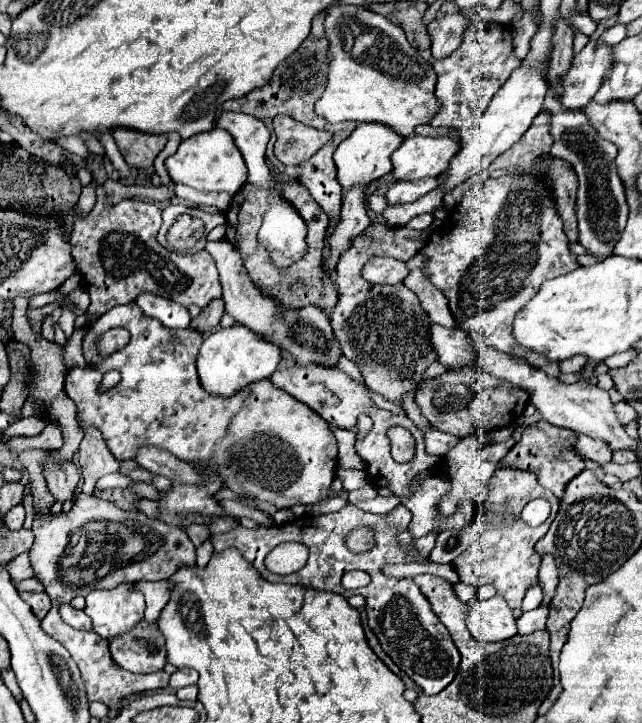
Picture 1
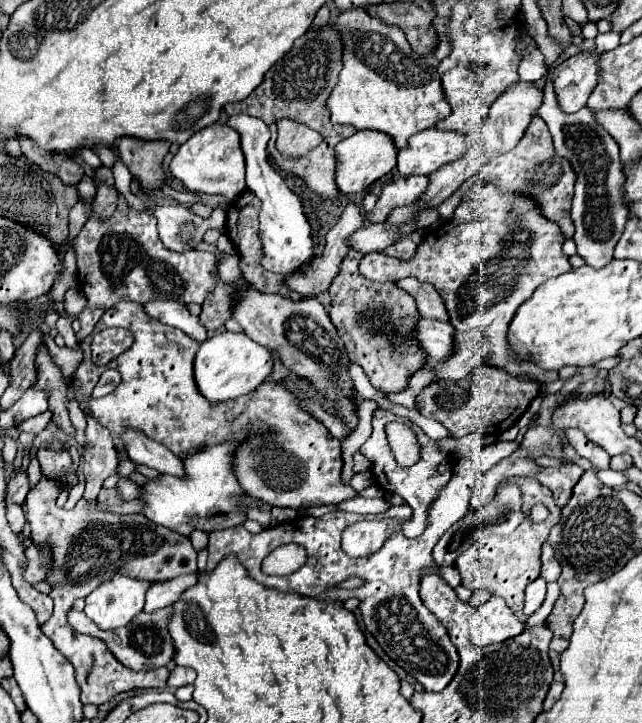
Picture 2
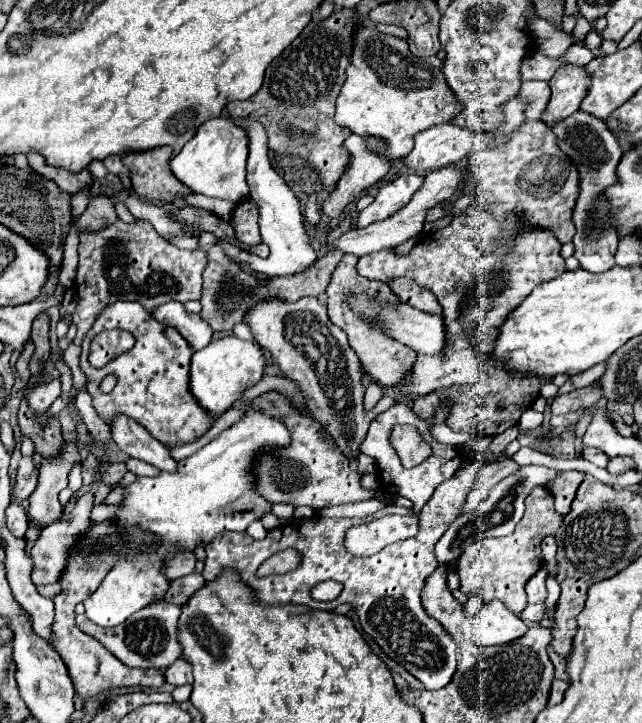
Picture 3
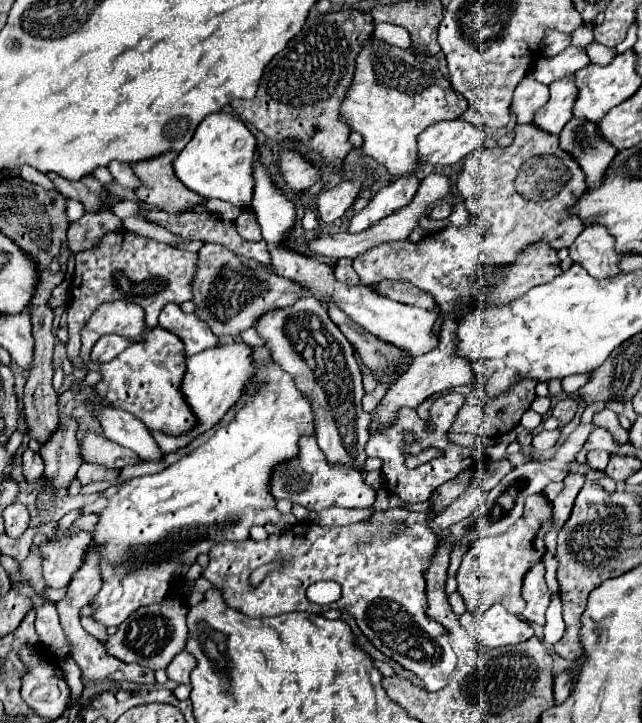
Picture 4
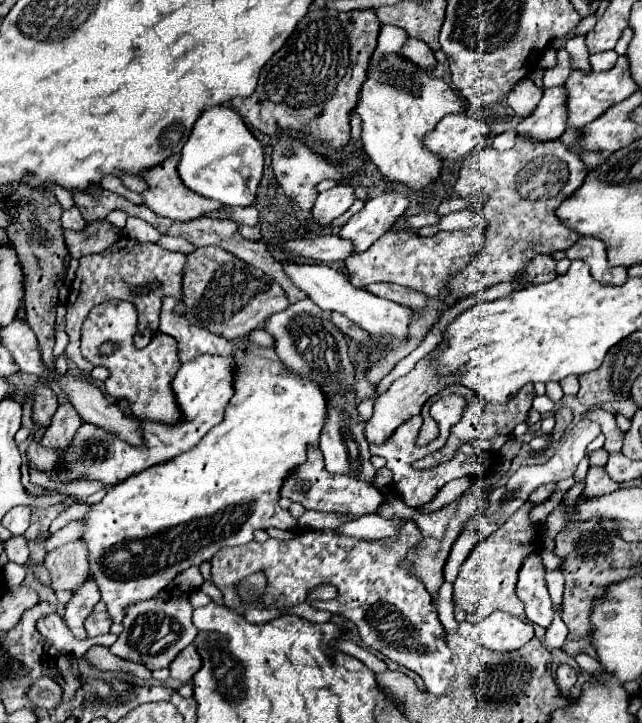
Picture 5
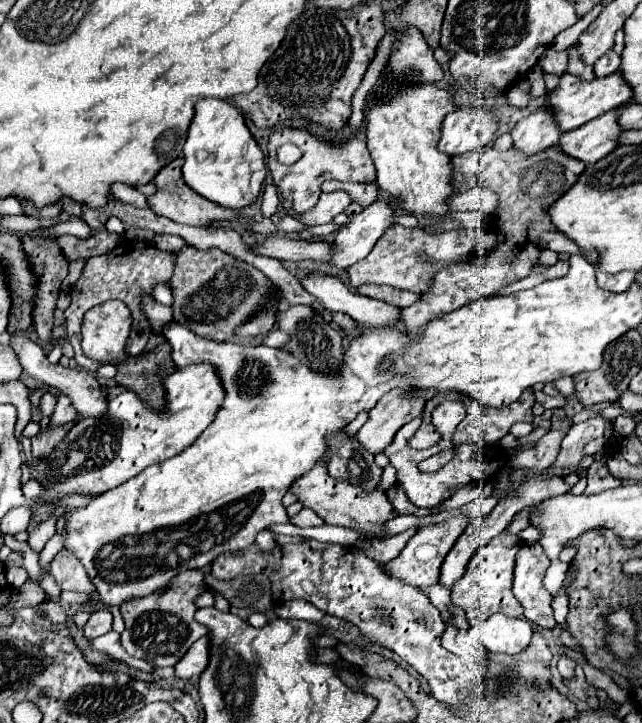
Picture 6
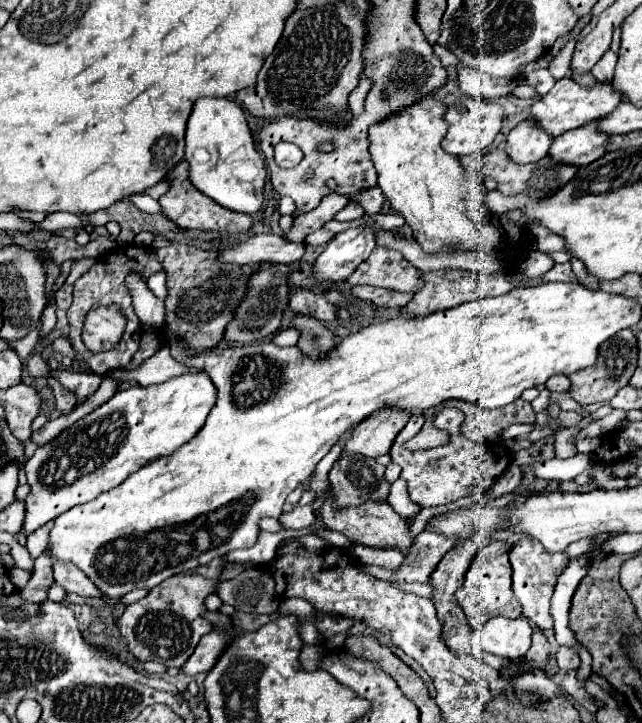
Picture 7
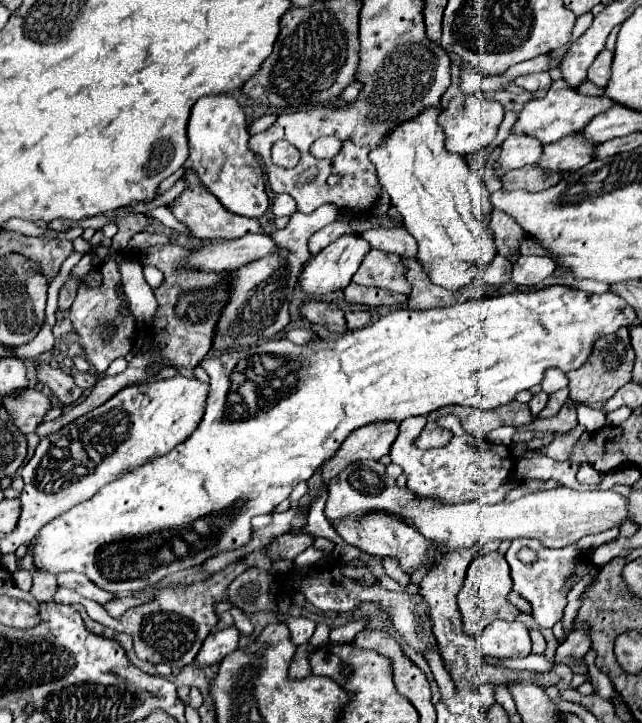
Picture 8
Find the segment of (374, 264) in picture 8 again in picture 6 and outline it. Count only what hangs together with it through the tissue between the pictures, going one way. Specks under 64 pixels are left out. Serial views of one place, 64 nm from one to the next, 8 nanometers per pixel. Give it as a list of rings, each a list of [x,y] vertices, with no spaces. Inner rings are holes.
[[[394,224],[374,244],[372,252],[364,260],[348,268],[348,276],[354,288],[372,282],[372,284],[388,284],[394,288],[424,294],[424,292],[430,292],[436,272],[440,272],[446,266],[464,262],[472,252],[476,252],[474,230],[452,230],[452,232],[440,232],[440,234],[426,234],[422,228],[404,228],[400,224]]]

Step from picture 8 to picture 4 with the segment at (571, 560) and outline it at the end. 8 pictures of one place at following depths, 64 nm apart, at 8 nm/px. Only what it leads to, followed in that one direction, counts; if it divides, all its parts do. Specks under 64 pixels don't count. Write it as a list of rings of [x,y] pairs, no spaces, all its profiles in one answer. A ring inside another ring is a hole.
[[[538,562],[534,564],[534,568],[530,568],[530,572],[526,574],[524,586],[522,586],[522,596],[526,598],[526,608],[522,612],[524,620],[532,622],[532,624],[544,624],[544,614],[546,608],[550,604],[550,592],[546,588],[546,580],[544,580],[544,564]]]

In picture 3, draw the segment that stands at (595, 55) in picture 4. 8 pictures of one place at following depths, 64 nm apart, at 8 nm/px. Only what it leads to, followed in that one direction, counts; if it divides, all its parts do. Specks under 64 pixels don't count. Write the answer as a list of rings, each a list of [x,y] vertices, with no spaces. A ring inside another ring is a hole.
[[[590,30],[588,34],[586,34],[586,40],[584,40],[584,44],[586,44],[586,48],[590,48],[596,56],[602,56],[602,52],[600,52],[600,34],[596,32],[596,30]]]

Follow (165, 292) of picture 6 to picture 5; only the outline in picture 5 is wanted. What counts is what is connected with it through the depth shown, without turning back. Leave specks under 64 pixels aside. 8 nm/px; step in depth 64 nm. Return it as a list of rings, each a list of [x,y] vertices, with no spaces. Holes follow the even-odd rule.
[[[166,298],[160,314],[160,330],[170,334],[178,342],[178,356],[182,362],[196,358],[198,354],[234,354],[238,358],[236,372],[236,394],[232,396],[222,424],[210,430],[190,452],[172,458],[162,466],[152,466],[138,476],[130,476],[92,506],[84,516],[86,530],[82,538],[88,544],[90,574],[98,580],[102,602],[112,622],[124,620],[124,610],[136,602],[156,598],[178,572],[190,566],[200,566],[200,562],[210,560],[218,548],[248,544],[254,536],[252,532],[262,528],[296,528],[296,518],[288,510],[278,506],[278,492],[284,476],[296,466],[306,462],[306,446],[318,446],[318,436],[324,426],[326,400],[316,384],[304,382],[290,370],[282,366],[274,350],[260,348],[256,352],[240,350],[228,340],[208,332],[202,326],[192,326],[182,314],[174,312],[174,300]]]

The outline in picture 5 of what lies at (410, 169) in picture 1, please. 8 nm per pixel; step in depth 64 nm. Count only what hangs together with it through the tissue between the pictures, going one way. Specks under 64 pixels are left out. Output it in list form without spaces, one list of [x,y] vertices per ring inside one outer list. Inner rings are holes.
[[[462,112],[446,116],[440,124],[436,124],[434,132],[428,132],[424,136],[424,148],[444,162],[454,162],[482,144],[488,132],[490,130],[482,120],[476,120]]]

